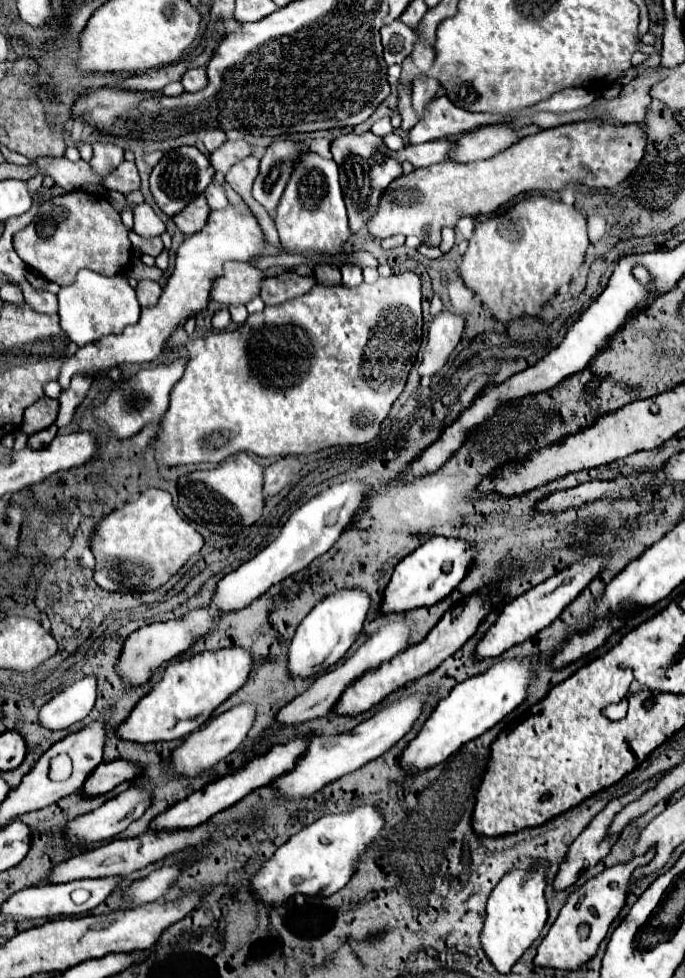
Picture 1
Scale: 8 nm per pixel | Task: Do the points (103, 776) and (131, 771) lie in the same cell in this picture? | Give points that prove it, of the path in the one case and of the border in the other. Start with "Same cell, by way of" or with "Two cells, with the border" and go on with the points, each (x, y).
Same cell, by way of (123, 770)

